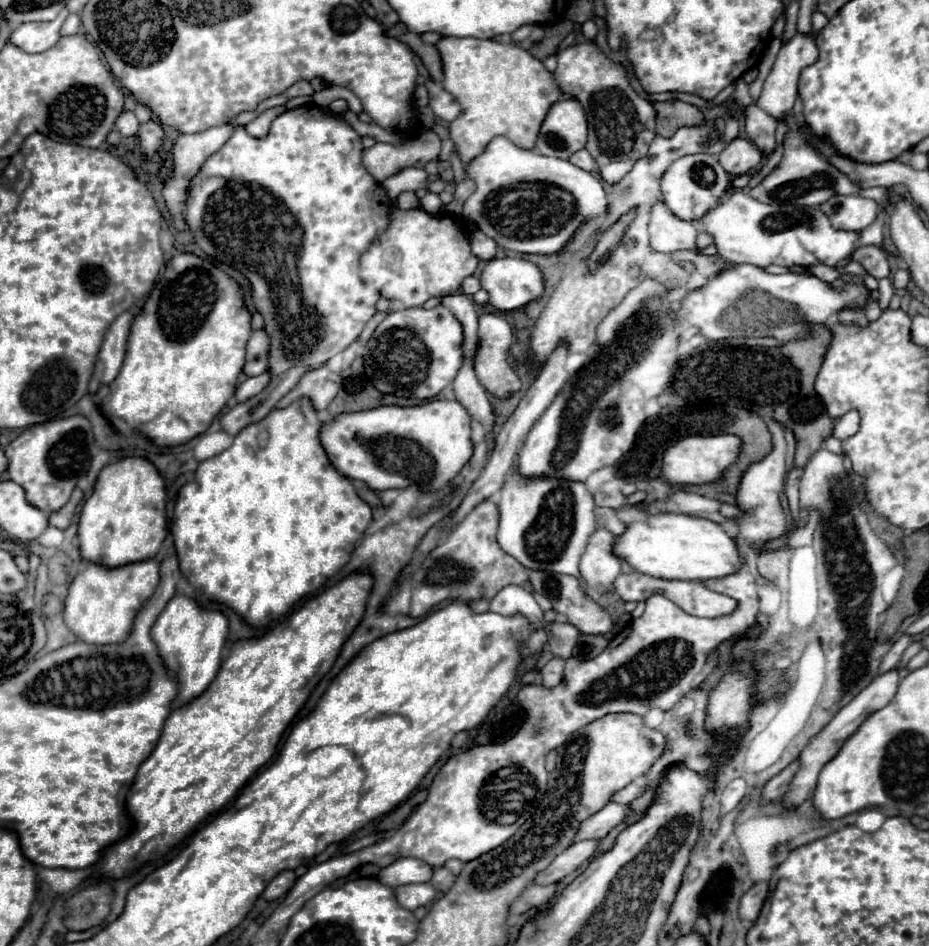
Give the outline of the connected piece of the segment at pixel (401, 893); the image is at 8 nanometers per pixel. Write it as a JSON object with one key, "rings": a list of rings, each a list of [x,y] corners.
{"rings":[[[425,882],[425,884],[405,884],[405,886],[399,886],[395,892],[397,892],[399,904],[403,908],[409,908],[409,910],[431,904],[439,894],[435,890],[435,886],[429,884],[429,882]]]}

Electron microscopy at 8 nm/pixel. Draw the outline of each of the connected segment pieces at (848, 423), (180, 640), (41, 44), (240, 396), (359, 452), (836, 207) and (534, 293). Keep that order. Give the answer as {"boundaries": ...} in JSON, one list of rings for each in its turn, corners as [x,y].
{"boundaries":[[[[853,410],[835,422],[833,436],[839,440],[845,440],[845,438],[853,436],[853,432],[857,432],[857,428],[859,428],[859,416],[857,416],[857,410]]],[[[183,594],[173,596],[173,600],[169,600],[169,604],[157,616],[151,628],[151,638],[159,650],[159,656],[169,676],[179,686],[173,704],[189,704],[191,700],[201,696],[201,692],[205,692],[205,688],[211,684],[221,664],[221,652],[227,642],[227,630],[227,618],[221,612],[205,610],[193,598]]],[[[61,10],[59,16],[51,22],[27,22],[17,26],[11,36],[9,42],[13,42],[15,46],[19,46],[25,52],[45,52],[49,50],[53,44],[57,44],[57,40],[61,38],[59,28],[63,24],[63,20],[69,16],[67,10]]],[[[263,372],[261,376],[255,376],[255,378],[247,378],[247,380],[241,382],[239,388],[235,390],[235,400],[241,404],[241,402],[253,398],[255,394],[259,394],[267,384],[269,384],[269,374],[267,374],[267,372]]],[[[431,400],[419,406],[377,406],[373,410],[361,410],[361,412],[345,412],[345,414],[337,414],[331,422],[321,424],[319,428],[319,438],[321,444],[331,460],[331,464],[337,468],[337,472],[341,472],[347,478],[353,480],[361,480],[365,482],[371,490],[387,490],[387,488],[409,488],[409,486],[417,486],[423,492],[431,492],[431,490],[441,490],[461,468],[463,464],[471,458],[473,454],[473,444],[471,444],[471,418],[467,414],[467,410],[457,402],[457,400]]],[[[851,194],[851,196],[833,196],[819,208],[829,216],[833,228],[861,232],[869,224],[873,224],[879,206],[875,200]]],[[[503,256],[493,258],[485,264],[481,272],[481,288],[489,294],[489,304],[497,310],[517,310],[531,300],[537,300],[543,294],[543,276],[541,270],[525,258],[519,256]]]]}

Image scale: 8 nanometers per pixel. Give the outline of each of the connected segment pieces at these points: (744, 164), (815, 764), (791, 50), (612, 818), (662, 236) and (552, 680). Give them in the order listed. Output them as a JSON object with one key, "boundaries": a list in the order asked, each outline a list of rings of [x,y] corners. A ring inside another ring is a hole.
{"boundaries":[[[[735,138],[721,154],[719,154],[719,162],[725,168],[725,172],[729,176],[741,176],[747,174],[749,170],[759,168],[763,156],[761,152],[753,146],[753,142],[743,140],[743,138]]],[[[893,668],[885,674],[875,676],[873,682],[861,694],[857,694],[817,736],[811,738],[807,748],[799,754],[801,772],[797,772],[797,776],[793,778],[793,788],[789,788],[789,792],[783,798],[785,808],[797,808],[799,804],[803,804],[809,798],[809,792],[817,786],[817,772],[821,772],[821,764],[825,764],[825,760],[831,760],[837,754],[837,748],[841,748],[841,744],[865,722],[865,718],[871,712],[877,712],[877,710],[885,708],[889,704],[889,700],[897,694],[897,688],[899,688],[899,668]]],[[[805,34],[793,36],[785,46],[781,46],[779,56],[777,56],[777,60],[775,60],[765,84],[763,84],[763,92],[761,92],[761,98],[757,100],[757,106],[763,112],[767,112],[769,116],[773,116],[775,120],[781,120],[781,118],[789,116],[793,112],[793,104],[795,104],[795,98],[797,98],[797,84],[799,84],[801,70],[807,68],[809,64],[813,64],[813,60],[817,60],[815,40],[811,40]]],[[[607,804],[605,808],[591,814],[587,820],[579,824],[573,842],[581,842],[589,838],[603,838],[611,828],[621,824],[627,816],[629,816],[629,808],[625,804]]],[[[663,202],[655,204],[651,210],[649,222],[649,244],[655,252],[677,252],[677,250],[693,250],[701,254],[697,246],[697,228],[691,222],[677,220]]],[[[551,658],[551,660],[541,668],[543,686],[547,686],[547,688],[557,686],[557,684],[561,682],[561,676],[563,676],[563,666],[565,666],[565,660],[563,660],[563,658]]]]}

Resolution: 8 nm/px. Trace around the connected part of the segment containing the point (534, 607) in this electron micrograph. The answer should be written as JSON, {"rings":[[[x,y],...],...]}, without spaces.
{"rings":[[[509,584],[505,588],[501,588],[493,600],[491,600],[491,612],[503,614],[503,616],[511,616],[511,614],[523,614],[527,616],[537,628],[545,628],[545,620],[543,620],[543,610],[539,608],[539,604],[535,602],[533,594],[527,592],[523,586],[515,586]]]}

